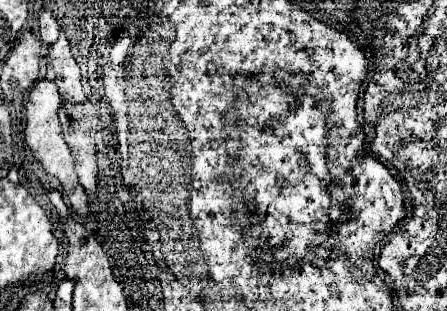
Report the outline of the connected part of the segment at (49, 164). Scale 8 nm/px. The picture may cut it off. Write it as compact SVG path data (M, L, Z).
M39 80L31 92L29 92L29 100L27 100L27 126L25 126L25 142L31 148L35 160L41 164L41 168L53 176L59 186L63 188L63 192L69 196L71 208L75 214L79 214L81 218L89 216L89 204L87 204L87 196L83 186L79 184L79 178L75 174L73 168L73 158L71 152L63 140L63 132L61 132L61 122L59 122L59 108L61 108L61 96L57 92L57 86L51 80Z

